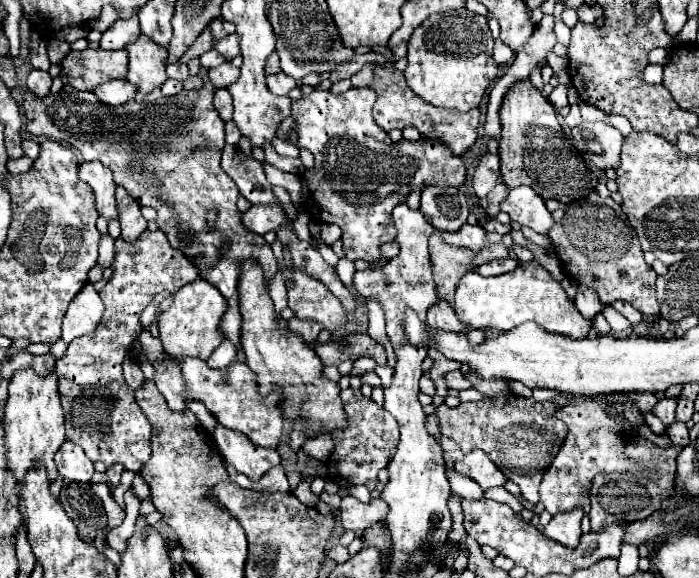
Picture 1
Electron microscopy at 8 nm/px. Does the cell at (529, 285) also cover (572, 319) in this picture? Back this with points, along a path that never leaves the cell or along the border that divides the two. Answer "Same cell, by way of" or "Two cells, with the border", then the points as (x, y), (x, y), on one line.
Same cell, by way of (553, 298)

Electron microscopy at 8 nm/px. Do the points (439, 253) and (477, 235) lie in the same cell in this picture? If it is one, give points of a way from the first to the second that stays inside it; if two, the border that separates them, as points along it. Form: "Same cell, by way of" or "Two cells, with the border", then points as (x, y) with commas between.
Two cells, with the border (440, 231), (440, 236), (446, 244), (469, 248), (475, 253)

